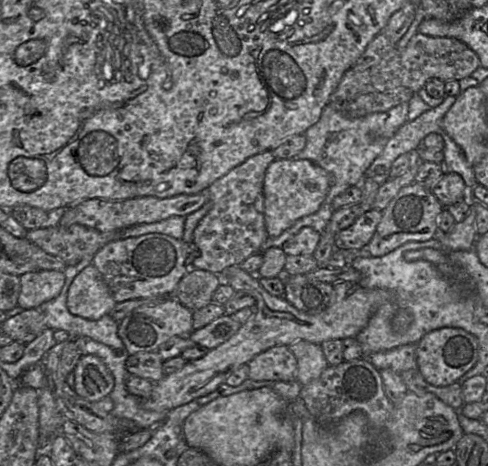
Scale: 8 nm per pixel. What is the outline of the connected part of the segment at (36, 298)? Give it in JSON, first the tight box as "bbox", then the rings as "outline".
{"bbox":[18,270,65,310],"outline":[[[40,270],[27,272],[20,279],[18,306],[27,310],[57,297],[64,286],[65,274],[57,270]]]}

